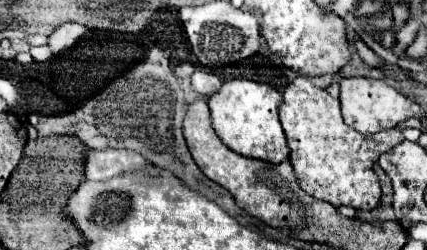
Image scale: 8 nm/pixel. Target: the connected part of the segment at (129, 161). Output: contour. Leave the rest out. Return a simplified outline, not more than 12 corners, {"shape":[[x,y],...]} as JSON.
{"shape":[[131,150],[85,154],[85,178],[109,180],[149,164]]}

